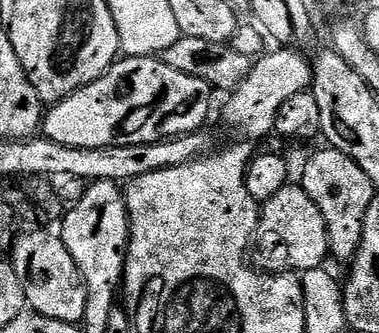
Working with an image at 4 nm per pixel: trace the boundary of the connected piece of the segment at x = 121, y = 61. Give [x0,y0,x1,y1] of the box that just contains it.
[43,57,211,153]

